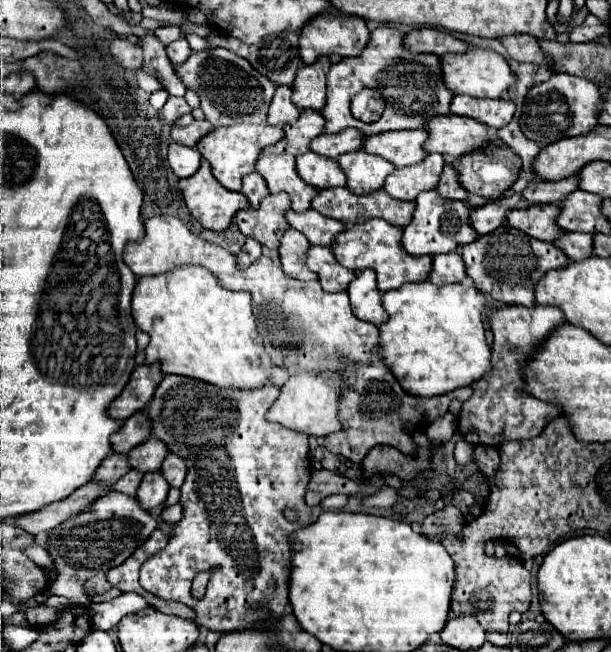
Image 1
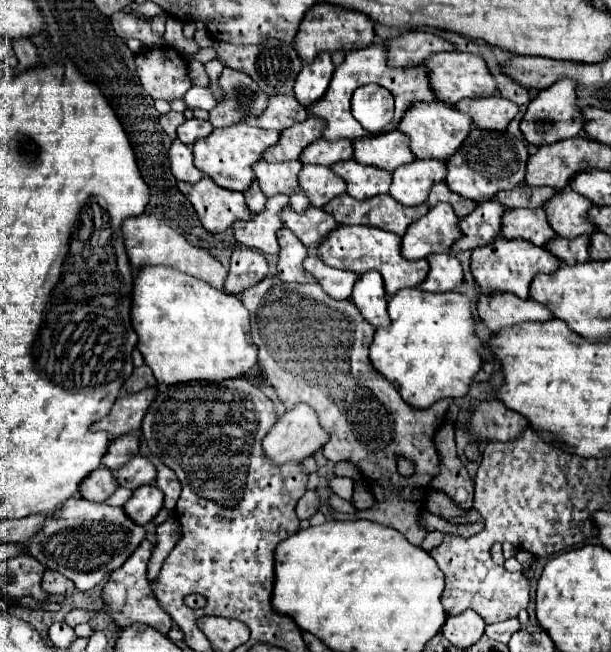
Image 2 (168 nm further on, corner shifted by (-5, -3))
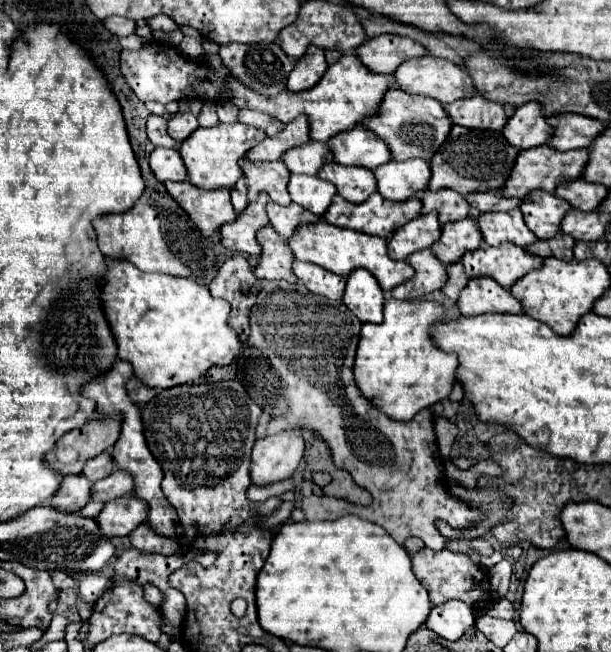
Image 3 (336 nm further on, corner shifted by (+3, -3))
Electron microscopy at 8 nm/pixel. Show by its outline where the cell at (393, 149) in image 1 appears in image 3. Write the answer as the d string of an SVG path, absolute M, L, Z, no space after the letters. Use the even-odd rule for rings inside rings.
M361 125L357 129L339 133L327 143L333 149L335 161L341 165L359 165L367 169L377 169L393 161L389 145Z

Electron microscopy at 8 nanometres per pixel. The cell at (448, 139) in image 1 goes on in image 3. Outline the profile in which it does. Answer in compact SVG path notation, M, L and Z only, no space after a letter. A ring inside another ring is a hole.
M393 87L393 89L389 89L389 93L385 93L385 101L383 101L379 113L373 117L367 117L363 121L363 125L369 131L377 133L389 145L389 149L397 161L405 161L405 159L413 159L413 157L431 161L435 151L447 139L447 135L453 127L453 121L449 119L449 115L445 113L445 109L441 107L439 101L421 97L421 95L409 95L409 93Z

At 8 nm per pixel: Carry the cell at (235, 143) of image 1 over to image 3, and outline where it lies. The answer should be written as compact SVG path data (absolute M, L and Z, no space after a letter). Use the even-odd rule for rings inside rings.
M217 123L215 127L209 127L209 129L199 127L179 147L179 153L189 173L189 181L203 189L217 189L217 187L231 189L243 177L239 159L245 157L245 153L261 139L265 139L265 131L243 123Z

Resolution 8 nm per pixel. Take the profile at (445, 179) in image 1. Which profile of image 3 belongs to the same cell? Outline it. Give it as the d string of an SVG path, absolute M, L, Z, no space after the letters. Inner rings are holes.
M423 189L423 191L417 191L417 197L423 201L423 213L437 211L441 223L465 219L471 209L465 197L459 193L453 193L451 189L443 189L443 191Z

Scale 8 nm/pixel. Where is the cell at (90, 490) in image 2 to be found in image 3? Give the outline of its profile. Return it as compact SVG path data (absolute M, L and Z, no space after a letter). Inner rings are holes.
M79 473L79 475L69 475L63 477L63 483L59 491L55 493L51 505L57 505L59 509L65 509L67 513L77 513L77 509L85 507L91 499L91 481Z

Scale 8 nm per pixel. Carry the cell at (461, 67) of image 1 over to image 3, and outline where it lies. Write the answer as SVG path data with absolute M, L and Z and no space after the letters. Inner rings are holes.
M417 57L417 59L407 59L403 61L397 71L395 71L395 77L397 77L397 85L399 89L407 91L407 93L413 93L413 95L425 95L425 97L431 97L431 99L437 99L441 105L447 105L447 103L453 103L457 99L463 99L463 97L473 97L477 93L475 85L473 85L473 79L469 77L469 73L455 65L453 61L449 59L441 59L441 57Z

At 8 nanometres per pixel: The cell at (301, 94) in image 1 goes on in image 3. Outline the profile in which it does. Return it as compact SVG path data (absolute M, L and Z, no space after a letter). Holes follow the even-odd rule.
M309 47L305 55L295 63L293 71L289 73L287 89L293 93L299 93L299 91L307 91L315 87L319 79L323 77L325 69L327 69L327 61L325 61L323 49Z

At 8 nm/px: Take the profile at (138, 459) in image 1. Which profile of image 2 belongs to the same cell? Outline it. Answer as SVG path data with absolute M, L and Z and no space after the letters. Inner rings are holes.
M137 455L127 465L117 469L115 477L117 477L119 487L127 487L127 489L135 491L137 487L153 483L155 481L155 473L157 473L155 465L145 455Z

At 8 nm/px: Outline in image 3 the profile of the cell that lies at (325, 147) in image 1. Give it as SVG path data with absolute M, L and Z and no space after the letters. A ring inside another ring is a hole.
M309 141L301 147L289 149L283 157L283 163L291 173L305 173L305 175L317 175L321 165L327 165L333 161L333 153L327 143Z

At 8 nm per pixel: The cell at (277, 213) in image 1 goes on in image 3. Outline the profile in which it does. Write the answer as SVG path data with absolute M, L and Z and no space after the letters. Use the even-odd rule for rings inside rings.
M261 193L259 199L255 203L249 203L249 207L233 223L225 223L221 227L221 243L235 253L259 255L261 245L257 241L257 231L269 225L269 217L265 213L269 201L269 195Z

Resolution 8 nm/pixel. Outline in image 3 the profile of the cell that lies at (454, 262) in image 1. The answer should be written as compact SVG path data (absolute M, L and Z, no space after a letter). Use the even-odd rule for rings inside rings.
M431 249L417 251L407 257L407 263L413 265L415 275L413 279L397 285L393 289L395 299L421 299L447 283L445 265L431 253Z

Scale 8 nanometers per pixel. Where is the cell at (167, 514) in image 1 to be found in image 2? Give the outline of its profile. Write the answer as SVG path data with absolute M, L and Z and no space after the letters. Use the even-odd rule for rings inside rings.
M169 517L163 525L157 527L157 543L155 543L153 555L149 559L149 569L147 569L149 581L157 581L161 565L165 557L171 553L173 545L177 543L177 537L179 537L179 523L175 517Z

